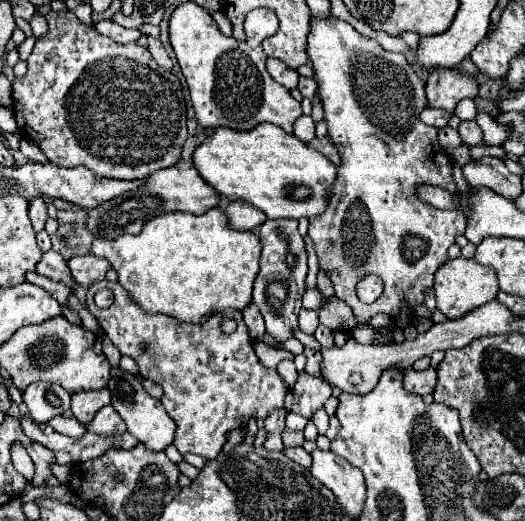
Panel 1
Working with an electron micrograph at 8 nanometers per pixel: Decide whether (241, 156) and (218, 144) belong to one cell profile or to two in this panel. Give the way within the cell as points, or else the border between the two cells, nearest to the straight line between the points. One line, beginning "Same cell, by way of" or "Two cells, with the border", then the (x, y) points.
Same cell, by way of (232, 139)

